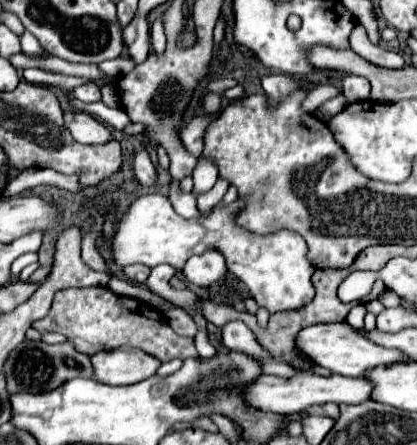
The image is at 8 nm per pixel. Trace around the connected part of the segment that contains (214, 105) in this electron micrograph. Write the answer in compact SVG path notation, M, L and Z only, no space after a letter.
M206 93L206 95L204 95L204 99L202 99L202 109L204 109L208 115L216 115L216 113L220 111L220 105L222 105L220 95Z

